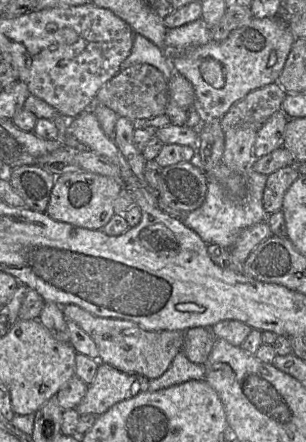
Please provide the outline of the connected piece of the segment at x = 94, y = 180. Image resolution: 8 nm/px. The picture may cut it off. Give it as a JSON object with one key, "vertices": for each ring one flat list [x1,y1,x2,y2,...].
{"vertices":[[88,171,56,176,46,213,56,221,87,229,102,230,115,215,113,205,123,189,126,188,120,181]]}

